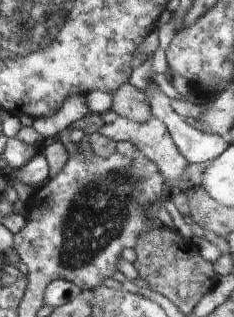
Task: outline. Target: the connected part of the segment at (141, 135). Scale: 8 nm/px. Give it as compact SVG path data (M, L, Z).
M119 115L113 123L104 125L100 133L116 142L130 141L130 143L133 143L138 150L143 154L146 154L146 157L153 159L159 165L160 171L163 174L166 174L167 183L171 185L172 190L176 192L177 195L182 194L187 196L188 191L193 191L194 188L192 187L181 190L182 188L178 183L178 179L182 177L182 173L184 173L188 163L184 159L184 156L178 151L178 148L175 146L175 143L169 134L168 128L161 119L152 115L151 118L148 118L148 121L136 123L131 119L123 118Z

